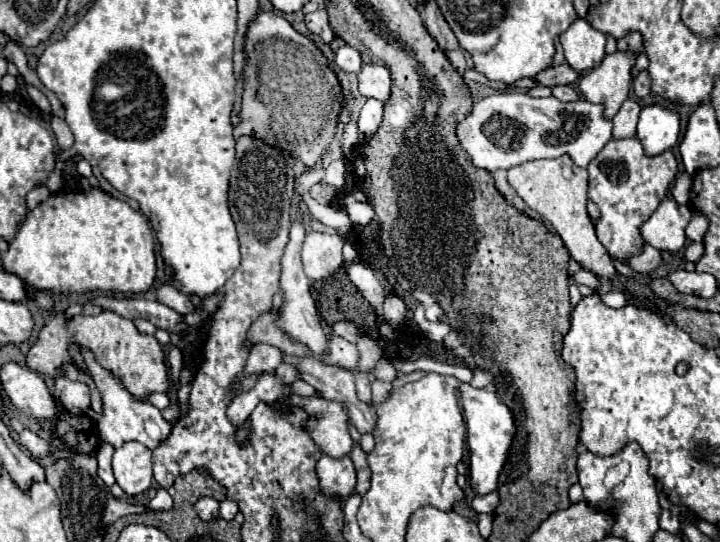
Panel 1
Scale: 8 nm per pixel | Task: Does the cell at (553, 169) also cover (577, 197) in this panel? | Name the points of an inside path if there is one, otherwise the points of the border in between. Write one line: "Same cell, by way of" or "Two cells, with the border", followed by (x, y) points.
Same cell, by way of (563, 186)

